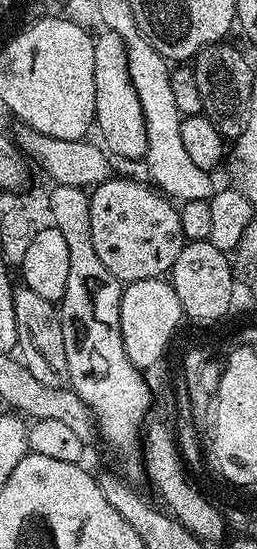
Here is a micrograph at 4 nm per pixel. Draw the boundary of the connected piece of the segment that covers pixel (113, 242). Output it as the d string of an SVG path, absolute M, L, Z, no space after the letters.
M117 179L104 180L89 192L95 254L99 254L103 266L122 282L164 277L187 243L179 222L178 205L148 183Z

